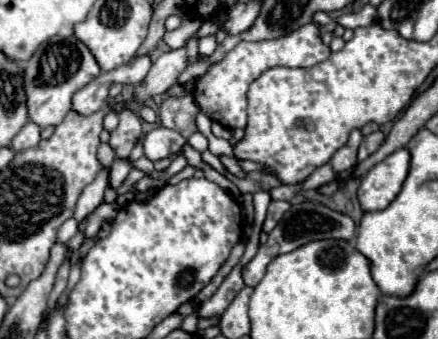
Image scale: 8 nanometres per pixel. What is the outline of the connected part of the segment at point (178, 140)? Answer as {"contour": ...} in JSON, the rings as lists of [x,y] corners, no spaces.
{"contour":[[[155,126],[143,138],[145,156],[153,162],[167,158],[173,152],[181,152],[185,144],[187,144],[187,138],[181,136],[181,132],[173,132],[171,128],[165,128],[165,126]]]}

